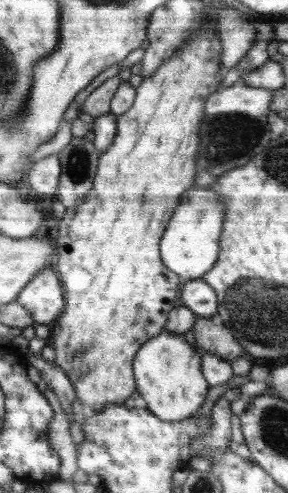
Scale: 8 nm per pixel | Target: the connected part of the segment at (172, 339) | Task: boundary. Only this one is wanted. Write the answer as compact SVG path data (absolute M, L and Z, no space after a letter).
M166 329L137 350L132 364L136 390L143 396L146 409L153 416L177 422L199 412L210 388L201 370L202 355L203 352L193 348L183 335Z

